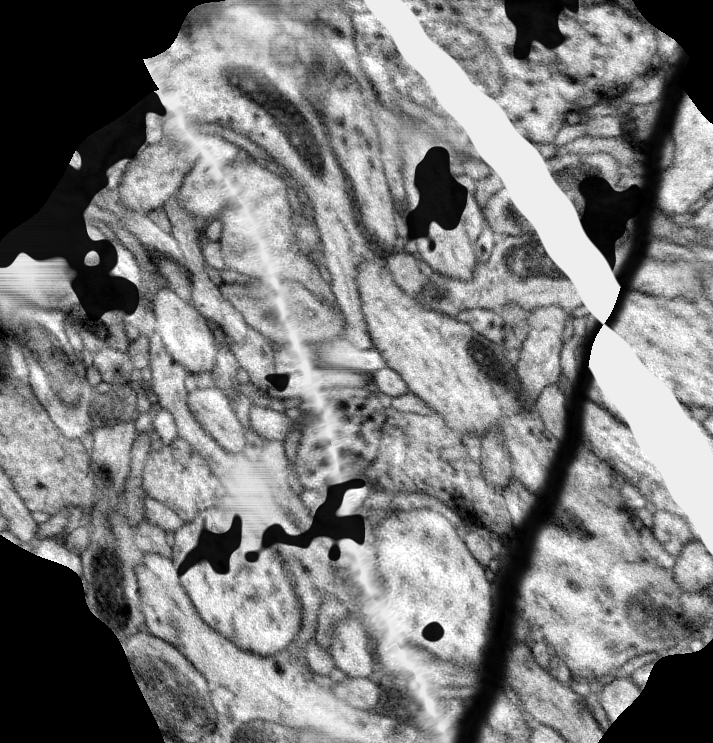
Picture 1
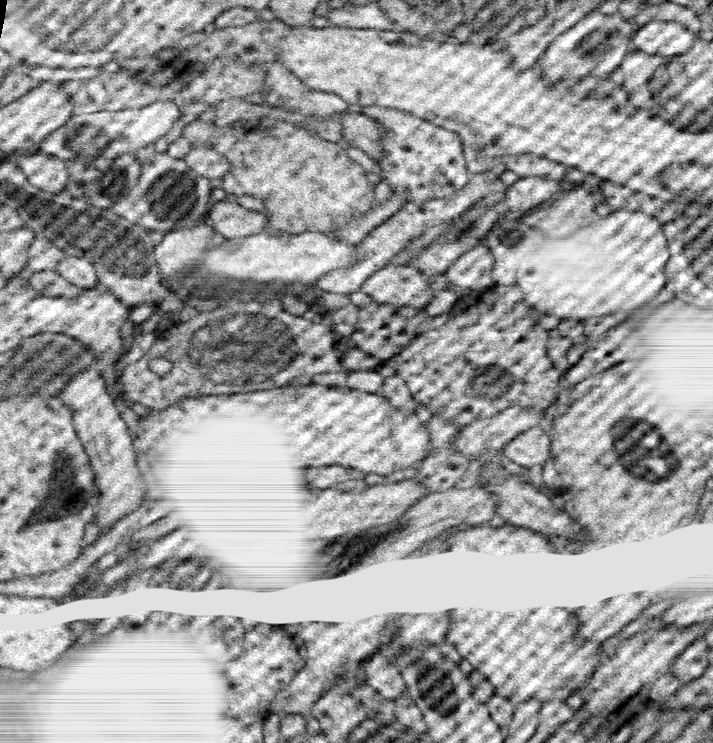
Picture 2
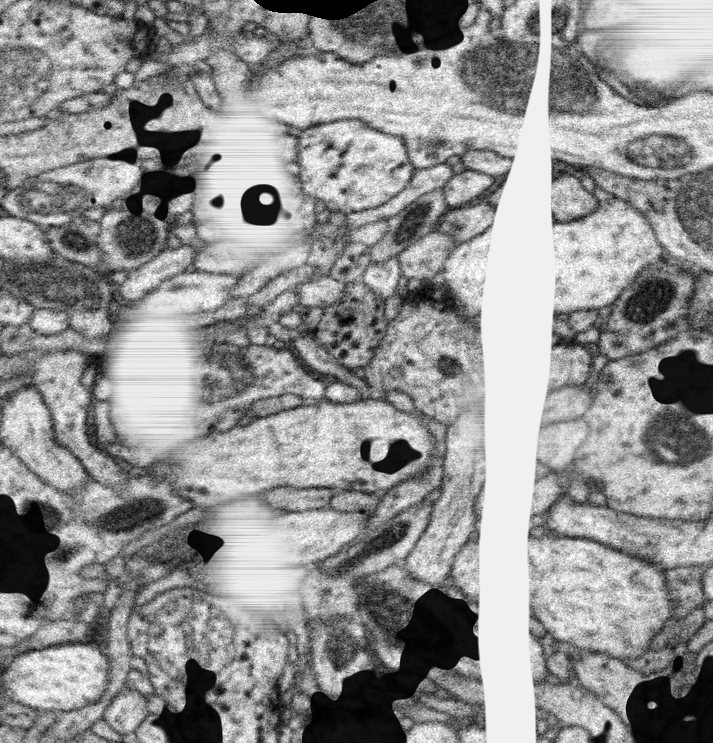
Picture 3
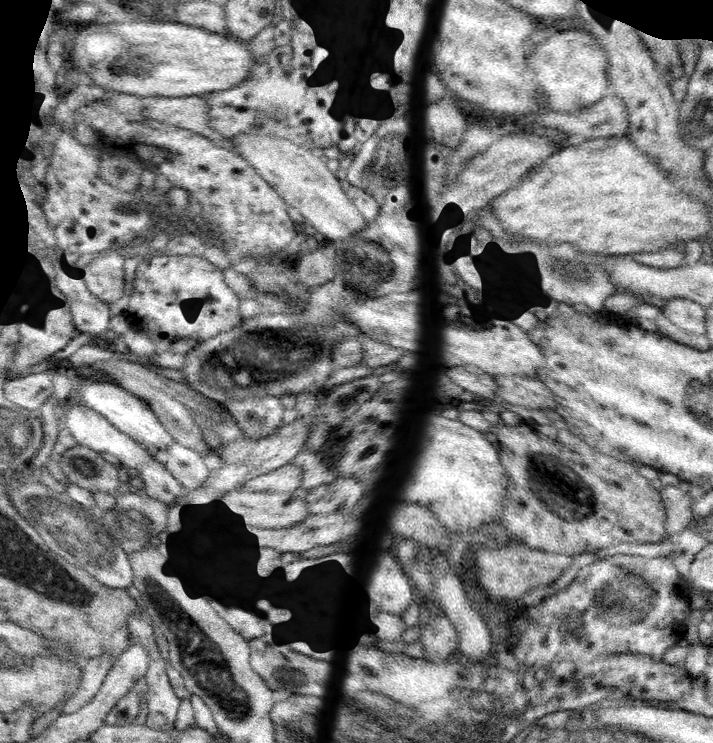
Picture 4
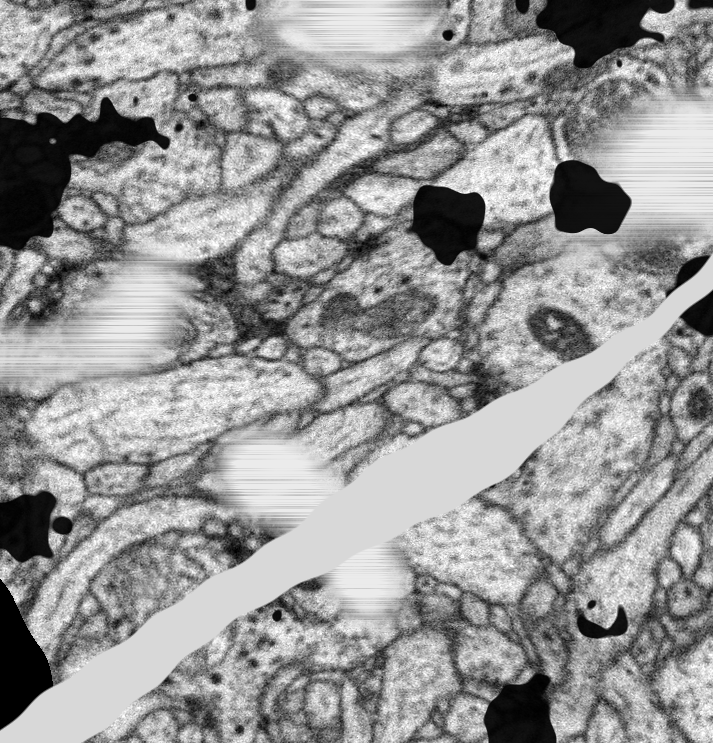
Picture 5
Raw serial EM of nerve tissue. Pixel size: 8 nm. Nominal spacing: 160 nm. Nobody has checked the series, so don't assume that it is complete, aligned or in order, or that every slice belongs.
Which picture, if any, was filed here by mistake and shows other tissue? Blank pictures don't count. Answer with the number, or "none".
none

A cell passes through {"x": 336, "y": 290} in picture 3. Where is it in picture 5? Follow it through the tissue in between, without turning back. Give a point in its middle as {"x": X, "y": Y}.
{"x": 301, "y": 258}

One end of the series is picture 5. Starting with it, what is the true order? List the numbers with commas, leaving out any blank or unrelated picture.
5, 2, 3, 1, 4

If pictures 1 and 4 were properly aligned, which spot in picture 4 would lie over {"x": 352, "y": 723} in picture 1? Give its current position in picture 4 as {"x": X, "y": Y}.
{"x": 434, "y": 672}

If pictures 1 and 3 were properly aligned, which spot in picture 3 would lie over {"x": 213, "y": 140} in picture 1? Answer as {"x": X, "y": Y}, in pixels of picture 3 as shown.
{"x": 69, "y": 459}

